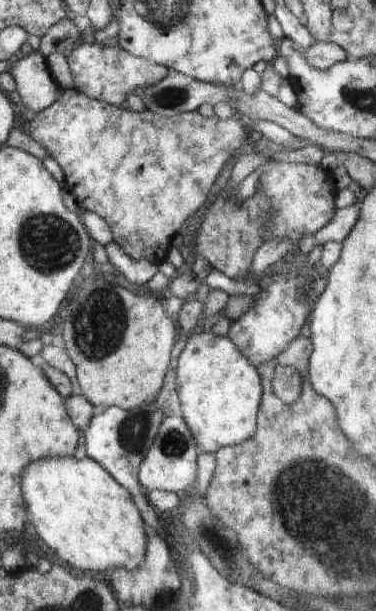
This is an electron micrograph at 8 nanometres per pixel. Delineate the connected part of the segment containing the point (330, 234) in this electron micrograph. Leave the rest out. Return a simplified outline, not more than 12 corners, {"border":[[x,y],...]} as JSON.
{"border":[[359,205],[338,208],[315,233],[314,245],[343,242],[357,224]]}

